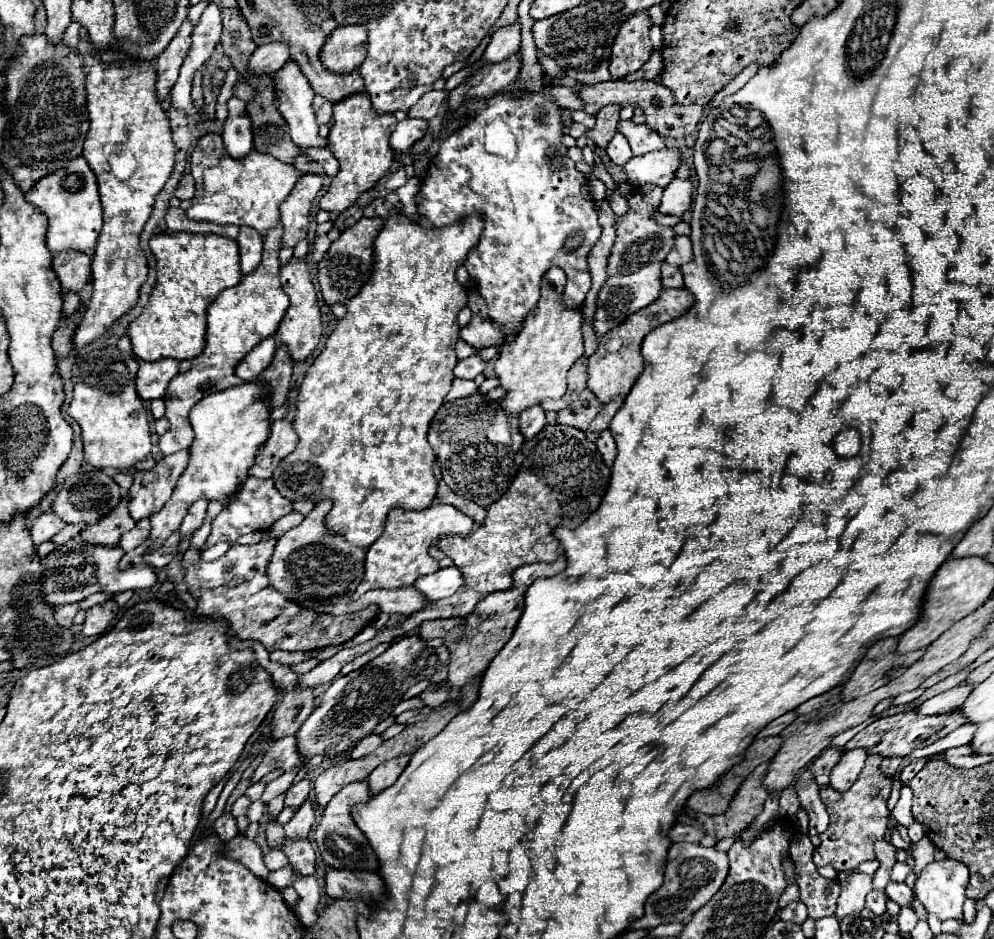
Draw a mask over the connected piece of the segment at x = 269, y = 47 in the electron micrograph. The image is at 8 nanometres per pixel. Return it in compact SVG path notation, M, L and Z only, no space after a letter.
M265 44L265 46L259 46L253 52L253 56L249 58L247 74L249 76L273 74L273 72L277 72L277 68L281 70L287 60L289 60L289 48L285 48L285 44Z

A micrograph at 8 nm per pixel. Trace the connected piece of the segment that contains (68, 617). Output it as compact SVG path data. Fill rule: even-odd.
M67 604L67 606L61 606L55 610L55 620L59 626L63 628L71 628L73 626L73 616L77 614L79 610L79 604Z

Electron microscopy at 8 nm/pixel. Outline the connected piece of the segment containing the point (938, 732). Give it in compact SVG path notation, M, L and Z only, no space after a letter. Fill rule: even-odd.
M915 710L911 712L903 712L897 716L889 716L889 718L881 718L871 722L867 728L863 728L851 742L845 746L845 750L855 748L865 748L867 754L879 754L879 756L907 756L911 754L915 748L923 748L929 746L941 738L945 738L949 732L957 730L959 726L967 724L969 720L961 714L961 710L949 712L949 714L937 714L937 716L921 716Z

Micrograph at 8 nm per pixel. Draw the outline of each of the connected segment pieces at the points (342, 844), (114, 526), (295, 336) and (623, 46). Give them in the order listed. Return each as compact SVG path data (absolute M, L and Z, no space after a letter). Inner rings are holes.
M365 780L353 782L353 784L347 784L341 792L337 792L331 798L331 802L327 804L327 808L323 810L323 816L315 830L315 844L327 866L331 866L331 868L361 868L361 870L377 872L377 864L379 864L377 856L373 852L373 848L369 846L367 838L363 836L363 832L355 826L355 822L351 818L351 806L355 806L359 802L367 802L369 798L371 798L371 792L369 792L367 782Z
M125 494L123 500L119 500L117 508L113 508L111 512L107 512L99 522L83 526L83 530L81 530L79 536L83 540L93 542L93 544L117 546L121 534L127 532L127 530L131 530L135 526L135 520L129 514L127 502L129 502L129 494Z
M291 258L287 264L283 264L281 286L283 286L285 294L289 296L291 304L279 324L279 330L275 332L275 340L277 340L277 344L287 344L291 358L295 362L299 362L299 360L305 360L317 348L317 344L321 340L321 310L317 304L317 294L315 294L313 282L311 282L307 260Z
M647 10L629 16L621 24L621 30L617 32L609 58L609 72L613 78L625 78L627 74L639 70L649 60L653 52L653 44L649 38L651 26L653 22Z

